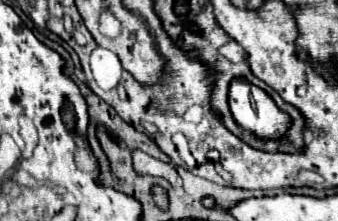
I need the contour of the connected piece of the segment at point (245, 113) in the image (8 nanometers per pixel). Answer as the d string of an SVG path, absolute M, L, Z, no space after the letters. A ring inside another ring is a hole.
M242 80L232 82L228 104L240 128L260 138L280 138L290 124L290 116L280 112L264 90Z

